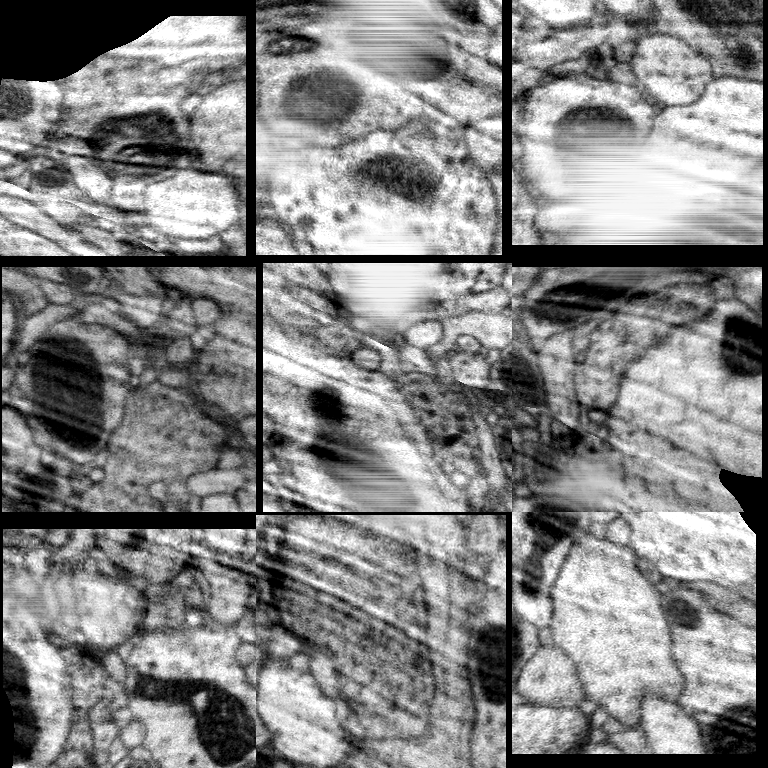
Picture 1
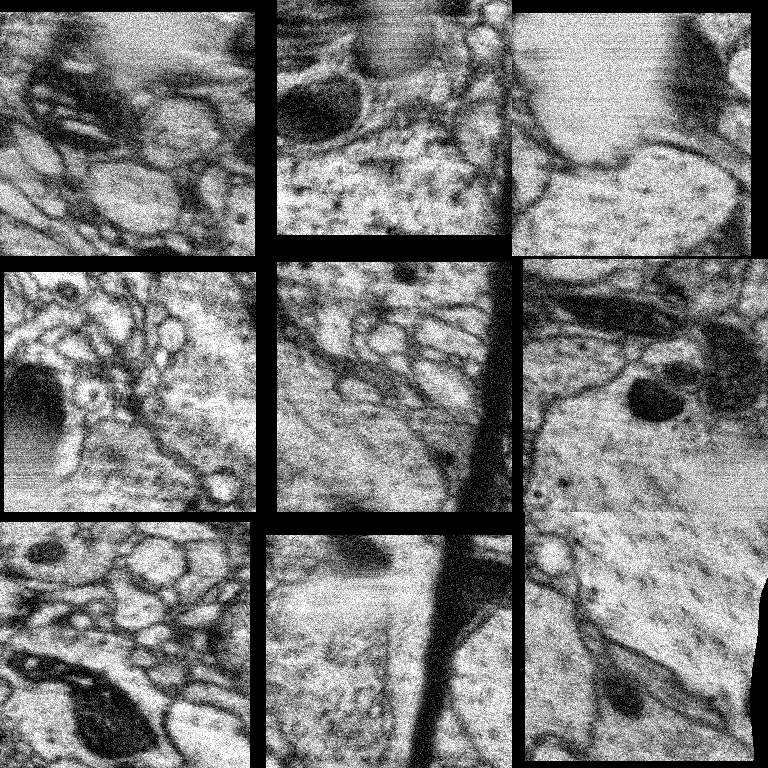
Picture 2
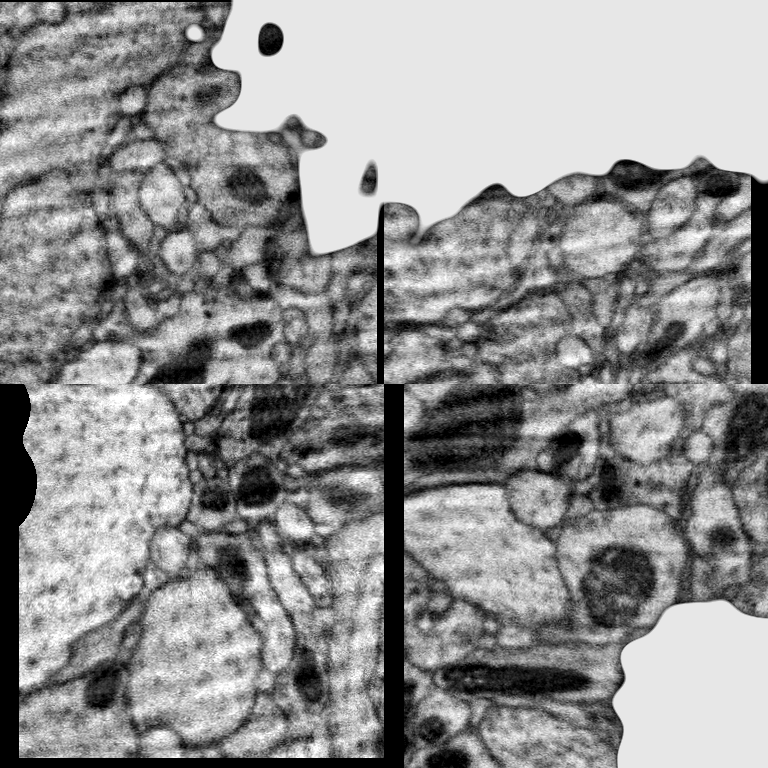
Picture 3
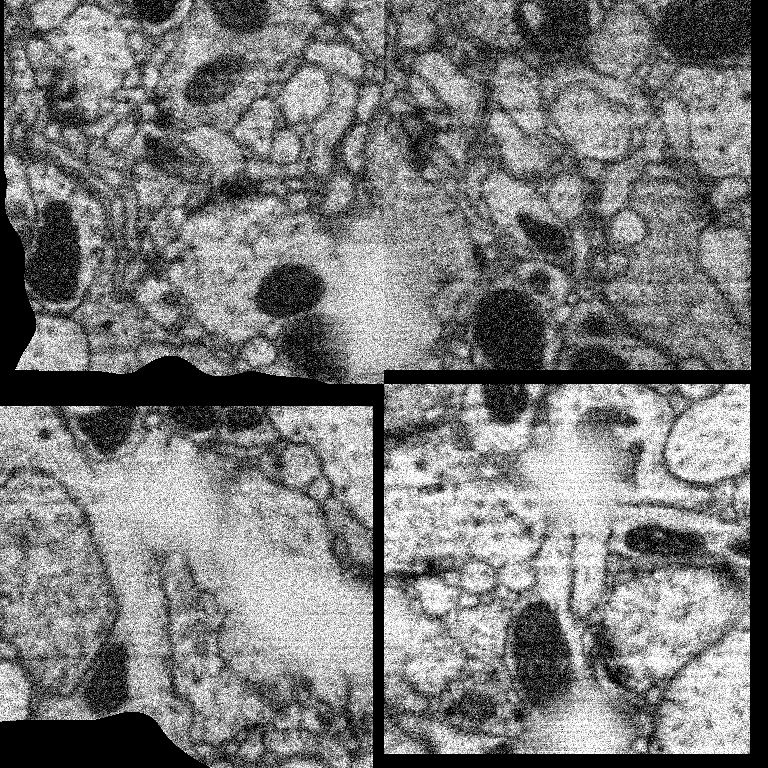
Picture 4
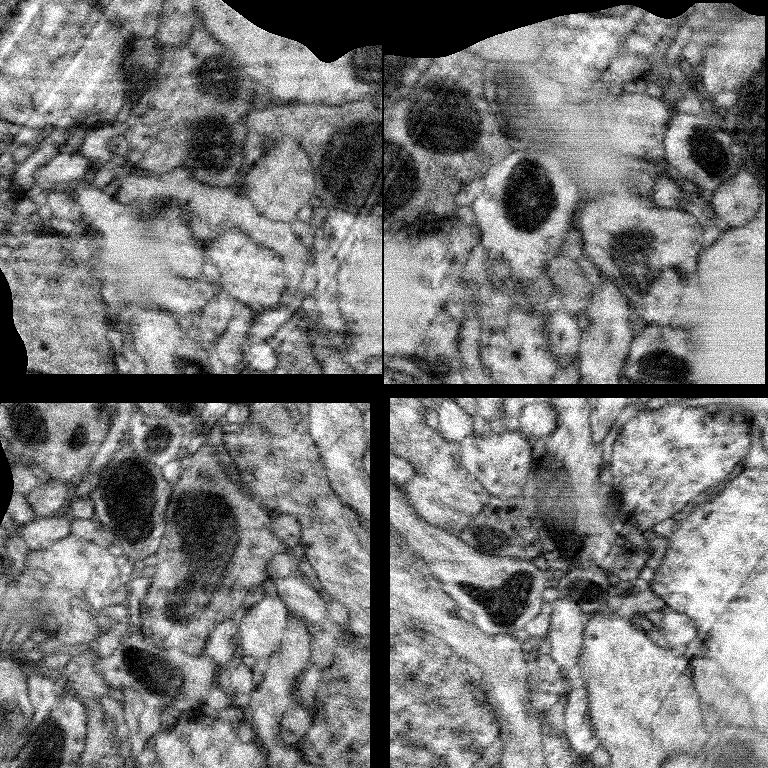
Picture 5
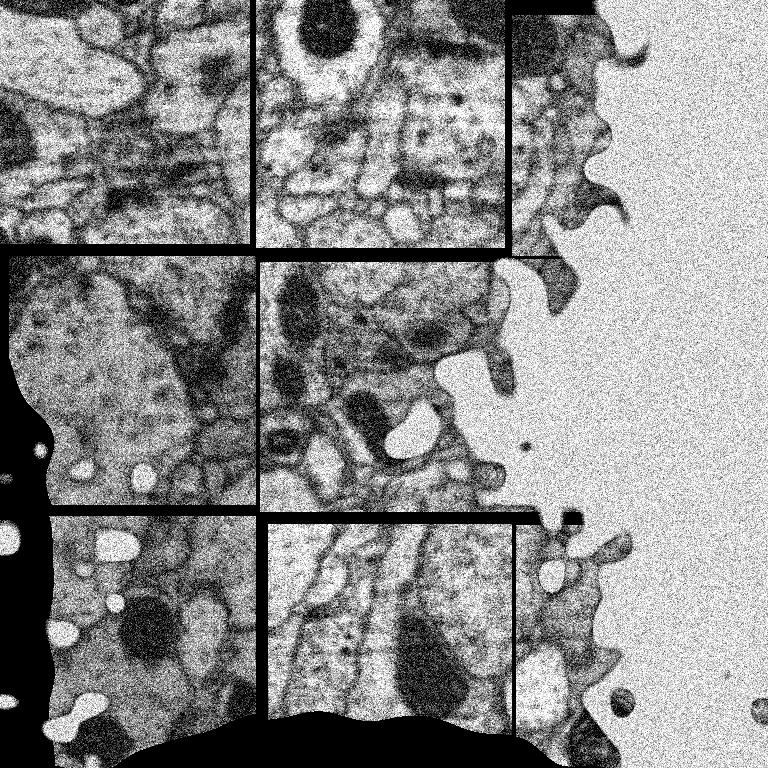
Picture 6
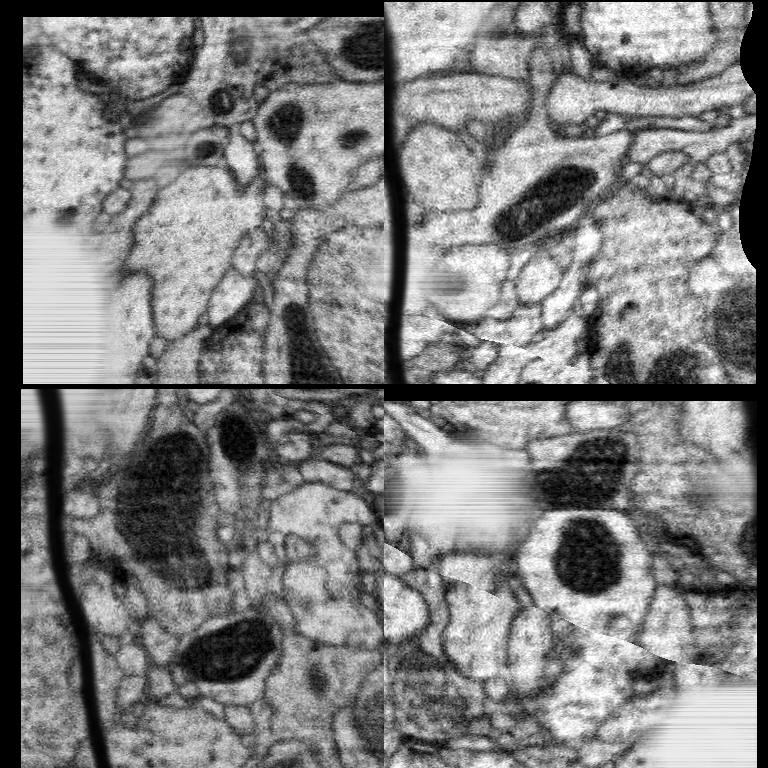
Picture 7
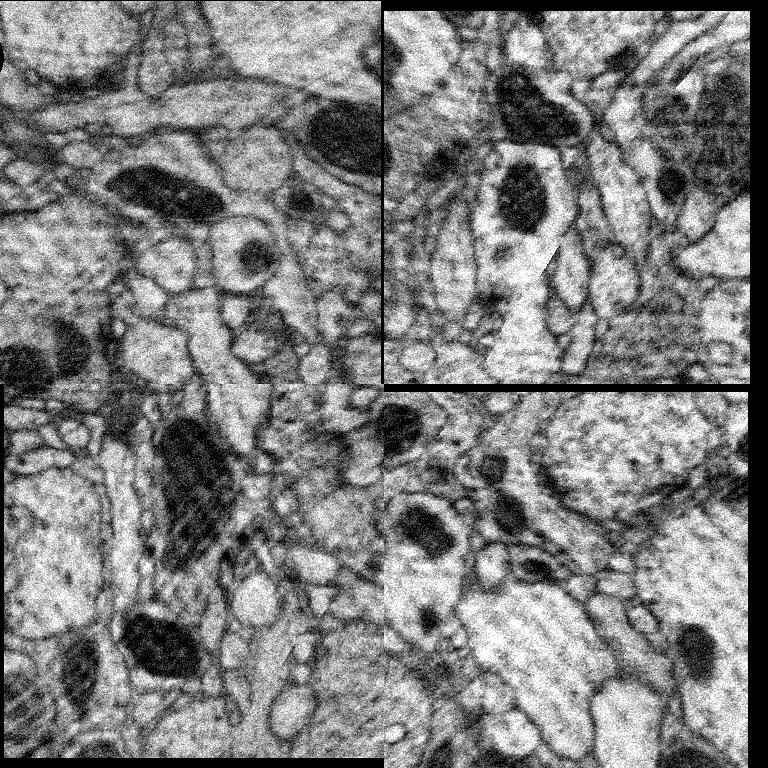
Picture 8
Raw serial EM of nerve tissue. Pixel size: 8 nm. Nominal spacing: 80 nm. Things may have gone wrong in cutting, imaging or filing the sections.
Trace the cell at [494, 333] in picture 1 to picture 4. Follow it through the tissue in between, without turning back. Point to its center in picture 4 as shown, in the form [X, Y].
[476, 578]

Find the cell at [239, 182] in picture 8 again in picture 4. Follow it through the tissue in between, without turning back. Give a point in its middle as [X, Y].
[623, 40]

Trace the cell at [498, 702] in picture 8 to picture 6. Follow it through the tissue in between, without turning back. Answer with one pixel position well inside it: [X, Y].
[360, 529]

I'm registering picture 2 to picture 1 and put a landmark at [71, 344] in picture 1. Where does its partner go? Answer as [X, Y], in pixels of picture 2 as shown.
[40, 371]

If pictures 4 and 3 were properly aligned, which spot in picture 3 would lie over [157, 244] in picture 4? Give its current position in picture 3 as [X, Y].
[300, 341]

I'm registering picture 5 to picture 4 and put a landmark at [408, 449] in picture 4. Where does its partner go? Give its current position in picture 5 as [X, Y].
[431, 235]

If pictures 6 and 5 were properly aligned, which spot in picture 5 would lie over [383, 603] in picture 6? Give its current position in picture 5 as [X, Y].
[532, 766]

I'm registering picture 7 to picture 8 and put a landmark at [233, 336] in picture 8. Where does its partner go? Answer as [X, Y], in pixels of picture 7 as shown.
[477, 370]

